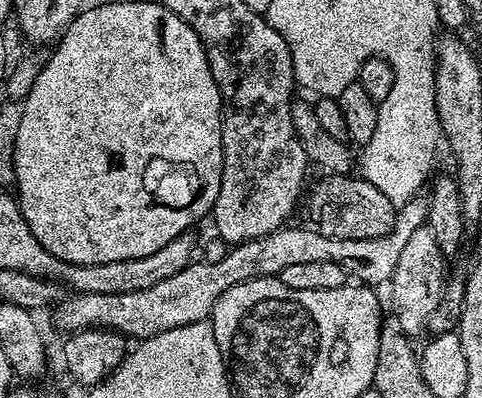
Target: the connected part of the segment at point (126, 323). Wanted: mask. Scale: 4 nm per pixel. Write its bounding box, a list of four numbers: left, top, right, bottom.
[58,197,428,341]

